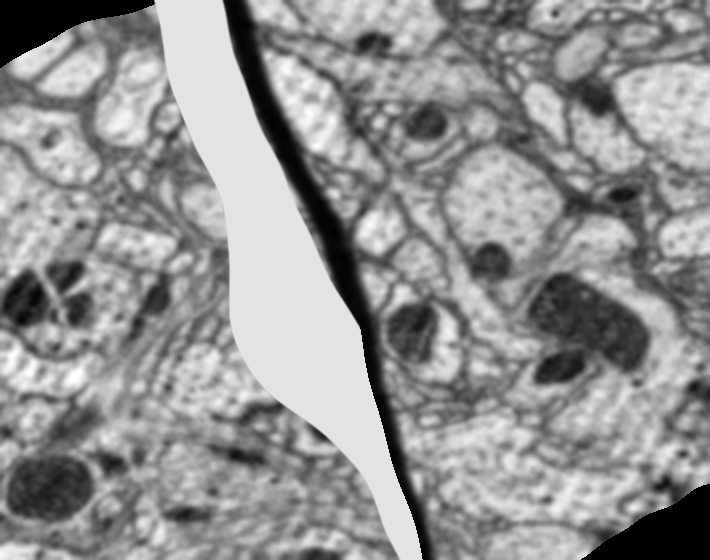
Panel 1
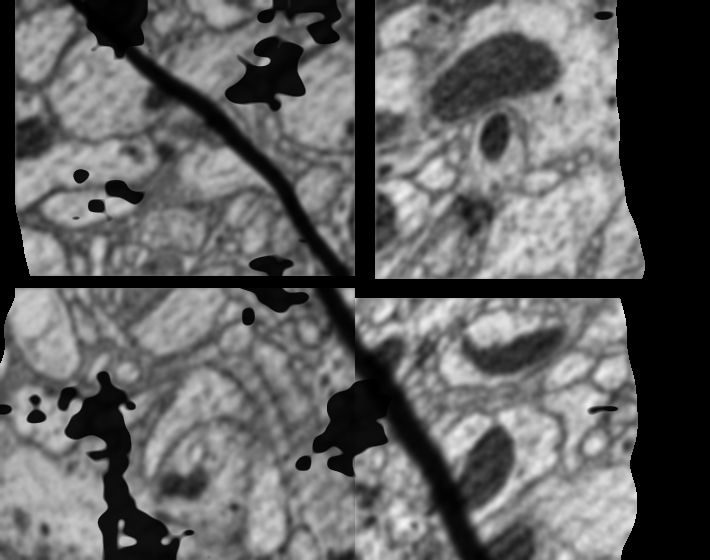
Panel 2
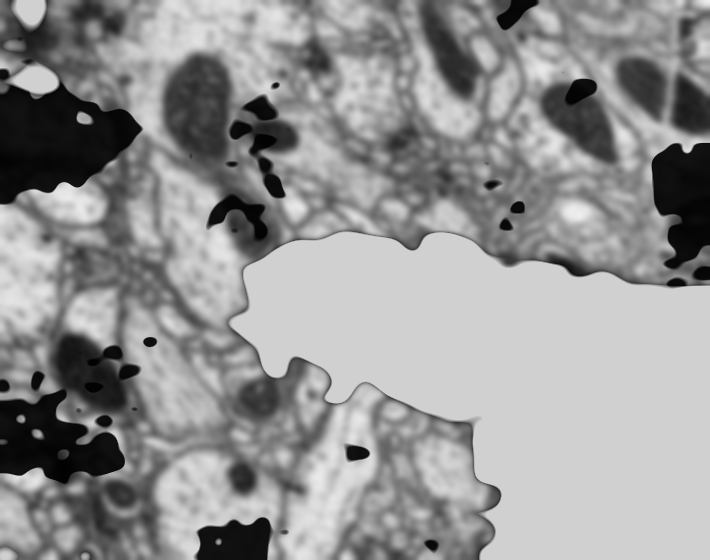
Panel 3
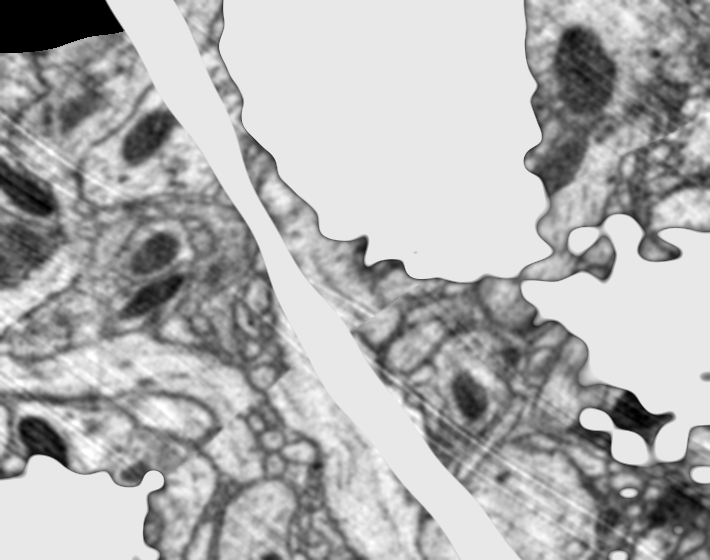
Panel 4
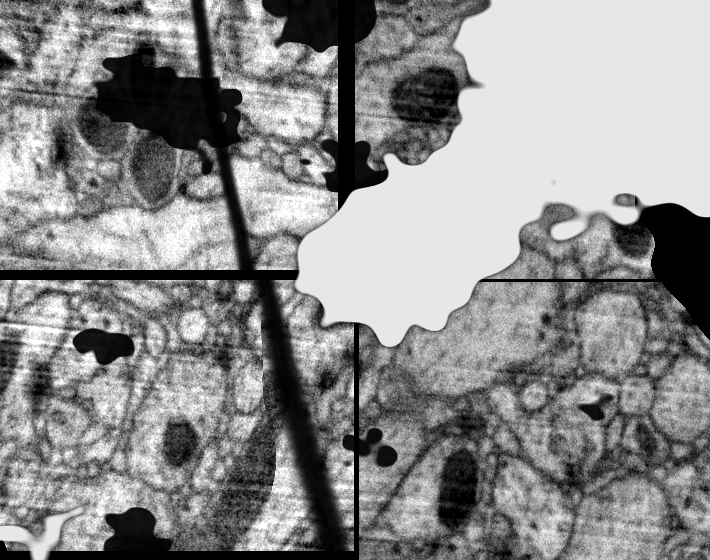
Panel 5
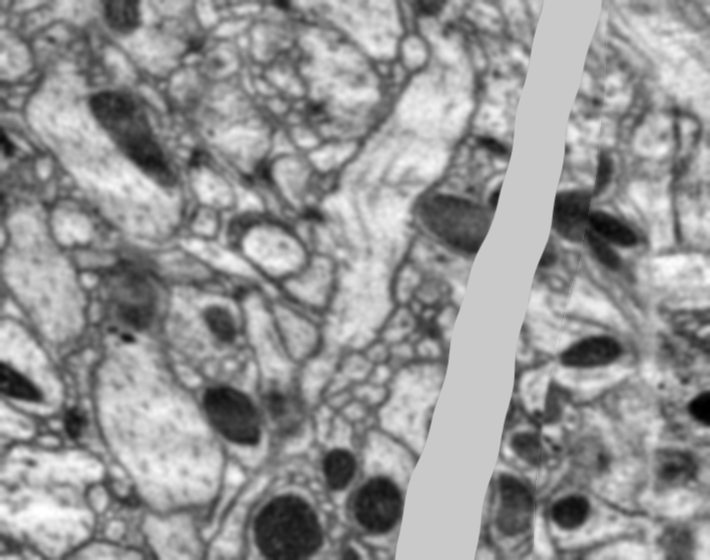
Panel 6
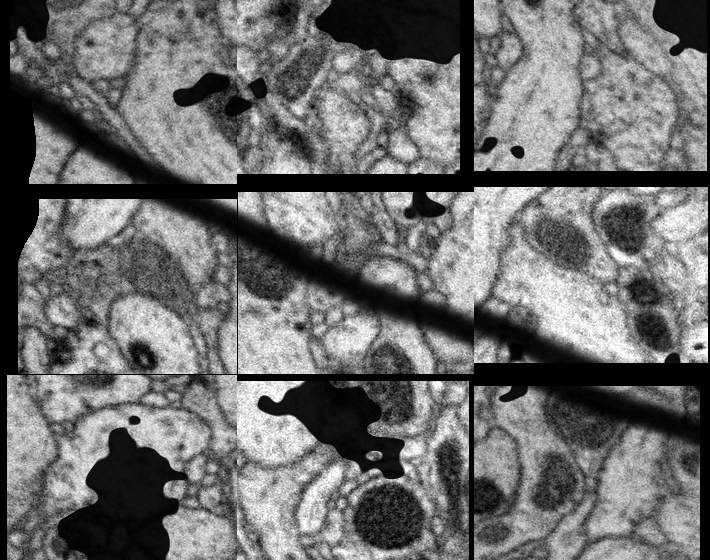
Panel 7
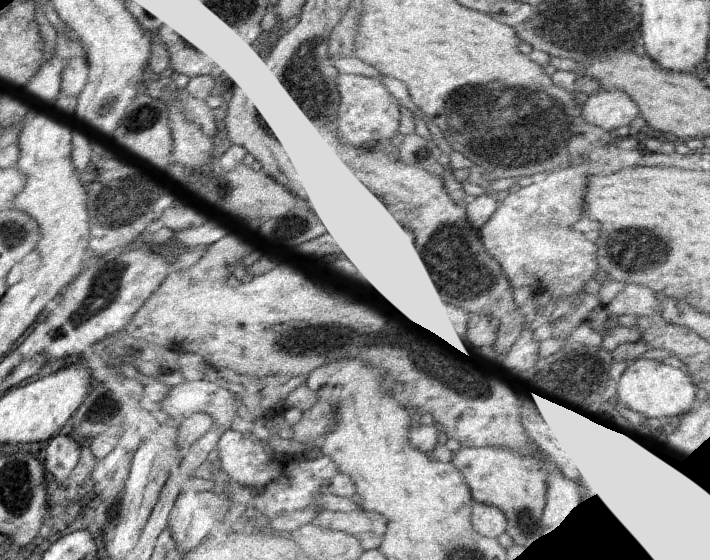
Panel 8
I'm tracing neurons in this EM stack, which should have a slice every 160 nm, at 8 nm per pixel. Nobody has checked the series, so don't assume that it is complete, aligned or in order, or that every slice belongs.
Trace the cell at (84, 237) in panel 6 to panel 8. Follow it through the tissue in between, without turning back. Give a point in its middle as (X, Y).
(612, 108)

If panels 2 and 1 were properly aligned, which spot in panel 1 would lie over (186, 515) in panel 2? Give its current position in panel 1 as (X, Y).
(47, 306)

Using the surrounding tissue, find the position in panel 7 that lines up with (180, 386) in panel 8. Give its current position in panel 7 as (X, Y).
(638, 272)

